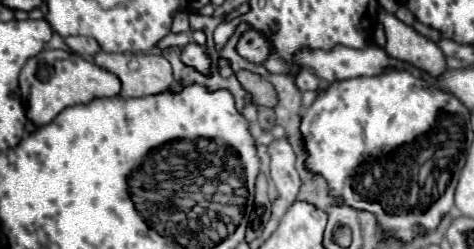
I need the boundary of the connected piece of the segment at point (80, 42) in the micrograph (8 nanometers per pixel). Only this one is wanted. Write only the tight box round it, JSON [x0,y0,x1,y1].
[65,36,101,56]

